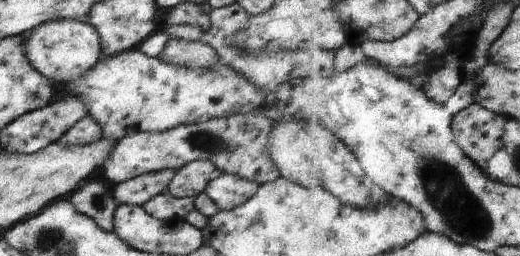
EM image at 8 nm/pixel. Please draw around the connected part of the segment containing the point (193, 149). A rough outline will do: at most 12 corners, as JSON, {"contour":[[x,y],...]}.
{"contour":[[228,115],[134,132],[103,162],[107,184],[195,160],[219,173],[280,177],[273,121]]}

